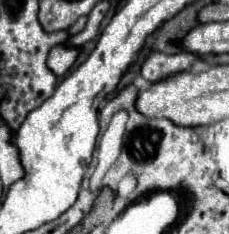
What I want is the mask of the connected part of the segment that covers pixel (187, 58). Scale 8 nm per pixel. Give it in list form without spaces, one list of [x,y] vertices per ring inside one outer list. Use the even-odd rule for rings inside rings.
[[[152,52],[148,60],[142,66],[142,76],[148,82],[158,82],[166,76],[190,70],[192,64],[198,58],[192,52],[178,52],[178,54],[162,54],[162,52]]]

